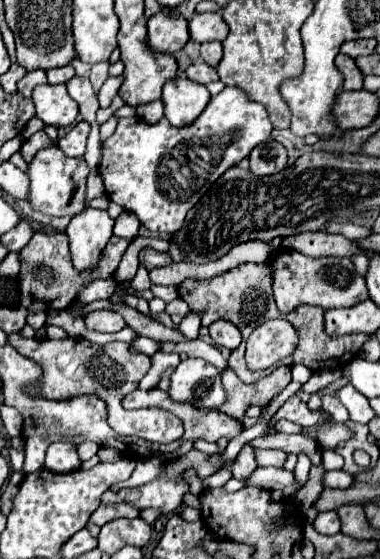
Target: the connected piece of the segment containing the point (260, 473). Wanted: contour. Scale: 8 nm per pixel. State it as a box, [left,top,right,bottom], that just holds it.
[245,467,301,501]

